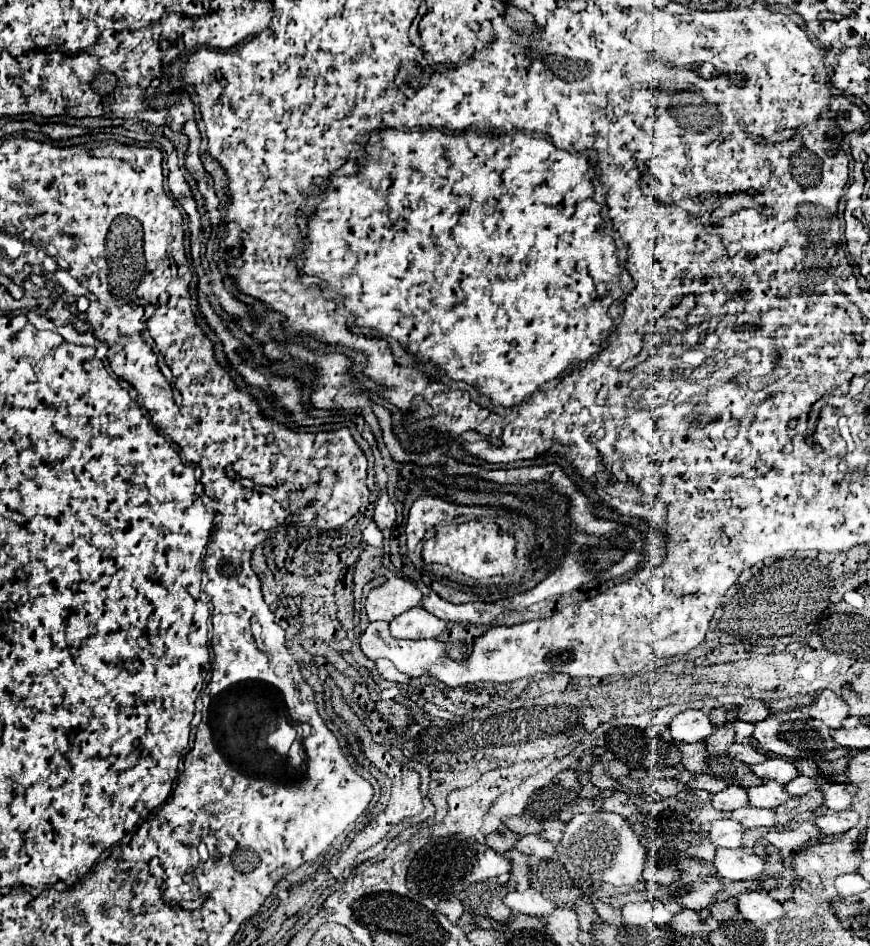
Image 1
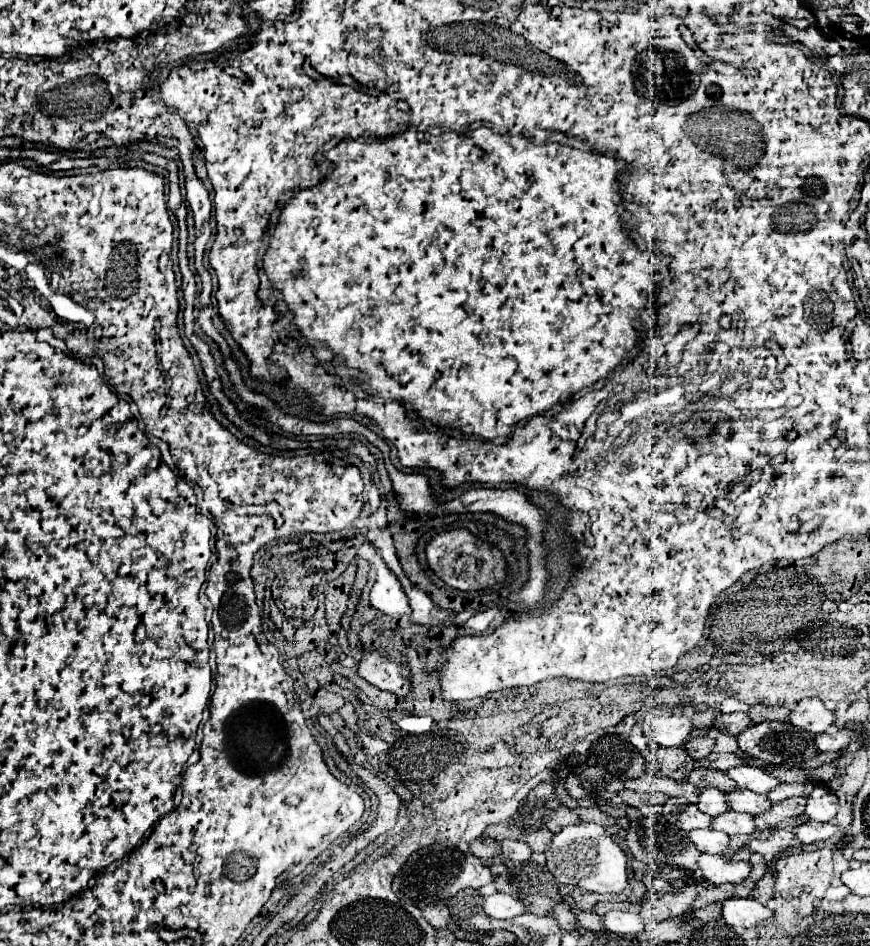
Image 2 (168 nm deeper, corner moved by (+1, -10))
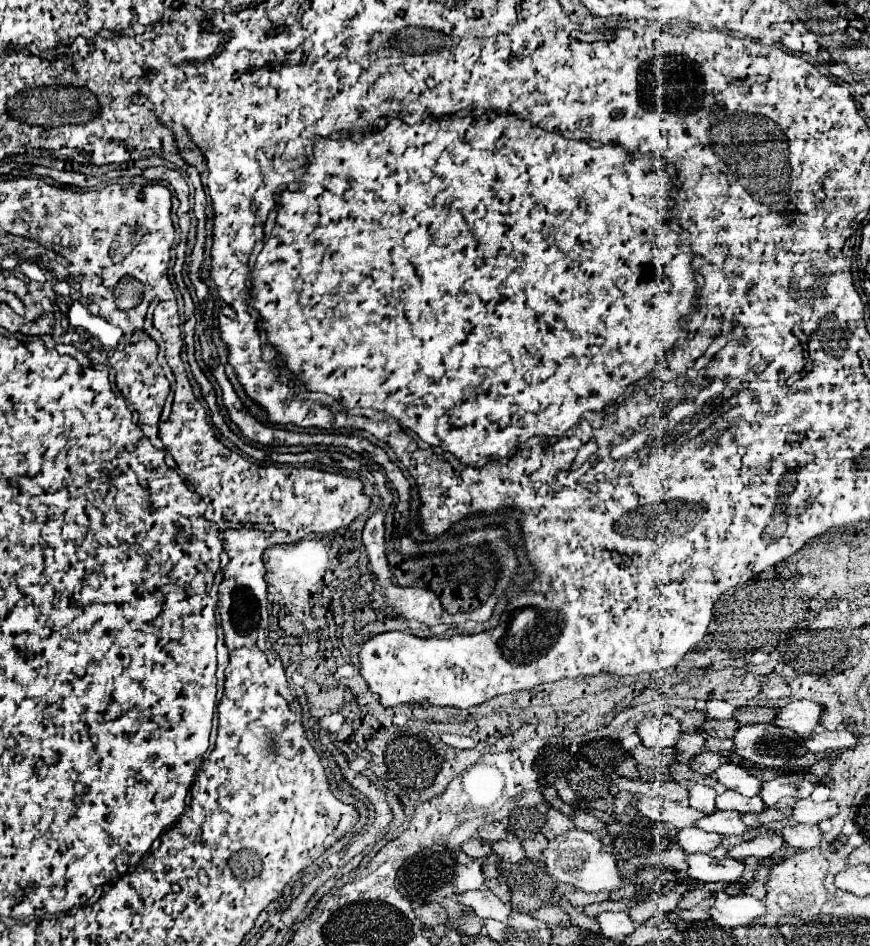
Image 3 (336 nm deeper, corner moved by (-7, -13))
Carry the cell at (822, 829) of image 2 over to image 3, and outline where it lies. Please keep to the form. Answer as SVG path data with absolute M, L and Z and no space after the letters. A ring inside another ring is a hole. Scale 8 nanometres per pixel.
M786 825L780 831L782 839L786 841L786 845L796 847L796 849L814 849L820 845L822 833L816 825Z

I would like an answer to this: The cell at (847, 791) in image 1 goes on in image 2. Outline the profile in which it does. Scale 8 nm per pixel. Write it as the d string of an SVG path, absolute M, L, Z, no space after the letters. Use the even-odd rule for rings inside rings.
M814 788L814 792L808 796L806 804L806 816L816 822L832 822L838 814L840 802L838 796L828 792L826 788Z

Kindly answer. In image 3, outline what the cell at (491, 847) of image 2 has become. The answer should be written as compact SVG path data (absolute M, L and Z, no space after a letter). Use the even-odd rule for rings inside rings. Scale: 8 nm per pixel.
M470 839L470 841L462 843L460 847L462 847L462 851L464 851L468 857L472 857L472 859L482 859L482 857L486 857L486 855L492 853L490 843L484 841L484 839Z

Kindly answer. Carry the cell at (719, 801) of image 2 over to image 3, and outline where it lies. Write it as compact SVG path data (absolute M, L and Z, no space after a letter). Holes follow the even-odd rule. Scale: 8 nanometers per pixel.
M690 785L688 787L690 807L694 807L694 809L706 813L706 815L716 809L714 799L716 799L716 791L712 787L706 787L706 785Z

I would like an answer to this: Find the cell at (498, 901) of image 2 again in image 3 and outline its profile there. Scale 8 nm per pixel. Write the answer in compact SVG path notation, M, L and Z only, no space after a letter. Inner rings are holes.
M476 889L476 891L464 891L458 901L472 909L482 919L496 919L504 921L508 919L512 907L508 903L502 903L492 891L488 889Z

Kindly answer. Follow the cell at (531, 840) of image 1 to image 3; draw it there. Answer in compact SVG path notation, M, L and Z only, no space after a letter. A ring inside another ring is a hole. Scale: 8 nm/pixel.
M515 837L492 843L492 851L498 855L500 861L508 861L508 863L518 863L526 857L520 841Z

